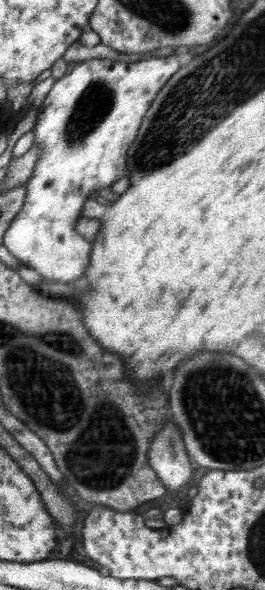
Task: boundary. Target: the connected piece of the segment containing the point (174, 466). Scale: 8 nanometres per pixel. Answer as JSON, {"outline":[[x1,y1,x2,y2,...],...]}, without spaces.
{"outline":[[168,422,168,426,152,442,152,448,148,450,148,463,175,497,179,488,190,480,195,465,172,422]]}

